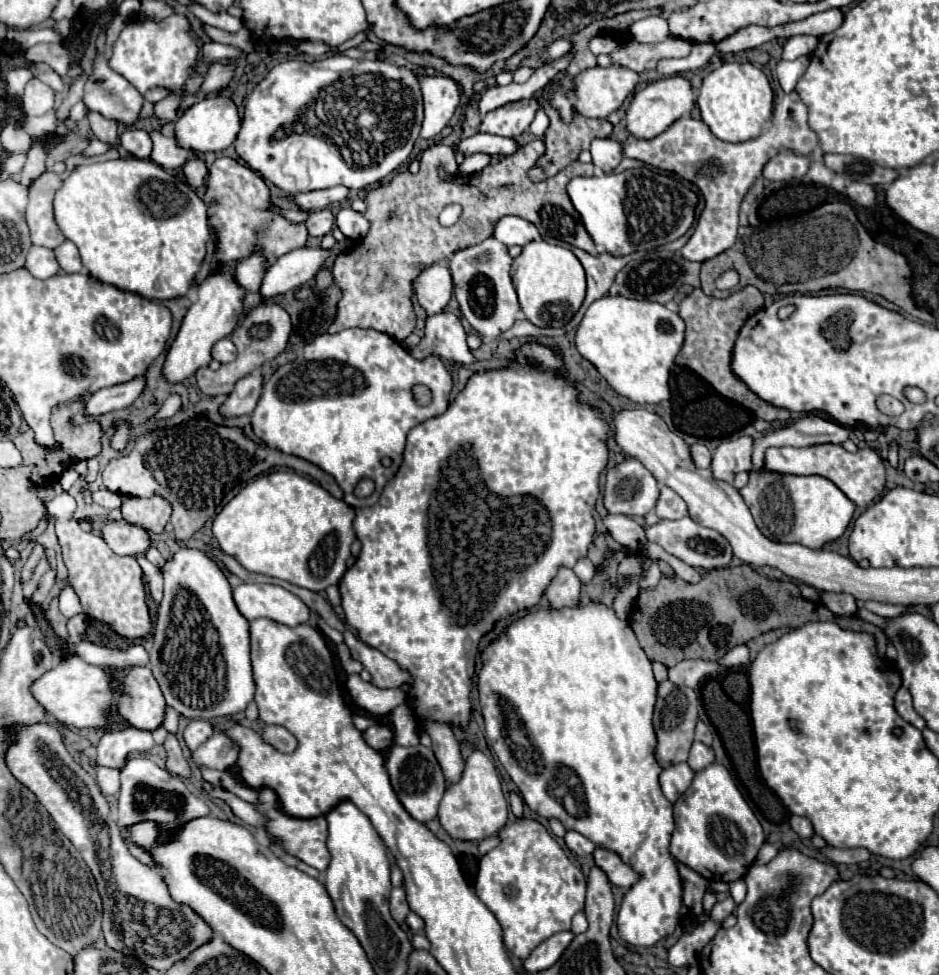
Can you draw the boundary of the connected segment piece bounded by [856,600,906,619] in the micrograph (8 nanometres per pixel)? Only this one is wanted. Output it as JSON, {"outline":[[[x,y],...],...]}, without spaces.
{"outline":[[[858,601],[858,608],[866,608],[870,609],[872,613],[878,613],[878,615],[882,615],[882,617],[886,617],[886,619],[892,619],[892,617],[898,617],[900,613],[904,613],[904,609],[906,607],[902,607],[902,605],[890,605],[890,603],[876,603],[876,601]]]}

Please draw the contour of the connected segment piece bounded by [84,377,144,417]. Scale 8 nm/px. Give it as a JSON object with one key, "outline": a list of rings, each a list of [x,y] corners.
{"outline":[[[144,377],[132,379],[124,385],[114,385],[114,387],[108,387],[108,389],[100,389],[94,395],[90,395],[84,415],[98,417],[98,415],[110,413],[114,409],[128,407],[142,393],[142,389],[144,389]]]}

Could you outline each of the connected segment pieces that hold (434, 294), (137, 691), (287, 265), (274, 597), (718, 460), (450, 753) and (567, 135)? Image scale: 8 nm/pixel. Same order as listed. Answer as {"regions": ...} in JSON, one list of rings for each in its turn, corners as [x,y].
{"regions":[[[[446,265],[428,267],[416,281],[416,299],[426,315],[444,311],[452,297],[452,275]]],[[[132,667],[128,671],[128,675],[124,677],[124,695],[120,695],[120,699],[116,701],[116,709],[118,713],[136,729],[146,729],[146,731],[154,731],[164,723],[164,715],[166,715],[166,701],[164,695],[150,671],[150,667]]],[[[348,239],[344,243],[334,243],[332,249],[324,247],[298,247],[288,255],[282,255],[264,275],[260,293],[264,297],[276,297],[288,293],[296,287],[302,287],[310,279],[316,277],[318,269],[330,255],[340,255],[348,247]]],[[[242,583],[234,591],[238,611],[248,619],[266,617],[276,623],[296,627],[306,623],[310,609],[290,591],[268,583]]],[[[738,437],[738,439],[724,441],[716,447],[710,469],[716,475],[716,479],[732,483],[734,475],[738,471],[750,471],[750,467],[752,467],[750,455],[752,455],[750,437]]],[[[422,723],[422,725],[432,739],[432,751],[444,771],[446,785],[458,783],[464,771],[464,759],[462,759],[462,753],[460,753],[460,747],[452,729],[442,723]]],[[[546,99],[540,101],[540,103],[542,103],[542,109],[546,111],[546,115],[550,117],[550,125],[548,125],[548,129],[544,133],[546,135],[546,153],[540,157],[540,163],[536,163],[536,167],[532,167],[532,171],[528,171],[528,175],[532,175],[532,179],[536,179],[536,181],[556,175],[556,171],[562,171],[568,163],[576,161],[580,151],[590,149],[592,139],[608,137],[612,133],[612,123],[606,121],[606,119],[588,119],[588,117],[576,113],[570,123],[564,123],[560,119],[560,113]]]]}

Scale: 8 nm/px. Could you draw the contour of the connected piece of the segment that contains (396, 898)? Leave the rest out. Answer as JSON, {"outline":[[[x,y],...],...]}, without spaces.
{"outline":[[[394,887],[392,889],[392,895],[390,895],[390,913],[392,917],[402,925],[406,915],[410,913],[410,907],[408,907],[408,901],[406,901],[406,891],[404,887]]]}

